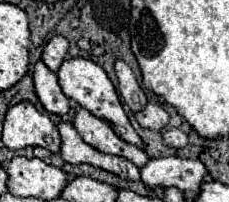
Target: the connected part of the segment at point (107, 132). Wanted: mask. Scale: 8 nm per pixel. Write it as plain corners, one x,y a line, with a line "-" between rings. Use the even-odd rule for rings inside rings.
87,109
77,111
77,115
73,119
73,127
83,137
85,143
89,143
91,147
95,147
103,153
125,157
131,163
135,163
137,167
143,167
143,163
149,161
149,155
141,147
135,147
135,145
119,139
107,121
97,119

